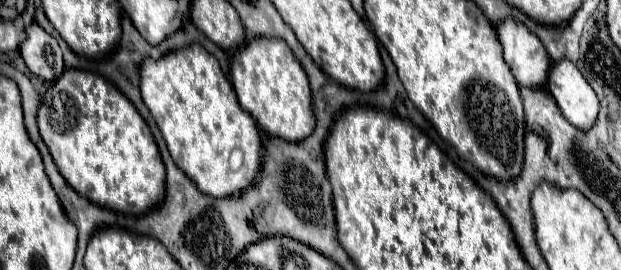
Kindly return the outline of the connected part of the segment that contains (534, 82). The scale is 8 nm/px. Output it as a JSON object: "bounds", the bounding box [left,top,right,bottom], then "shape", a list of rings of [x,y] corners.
{"bounds":[496,16,550,88],"shape":[[[512,16],[496,24],[496,34],[516,82],[530,88],[542,88],[546,84],[550,58],[538,36]]]}

